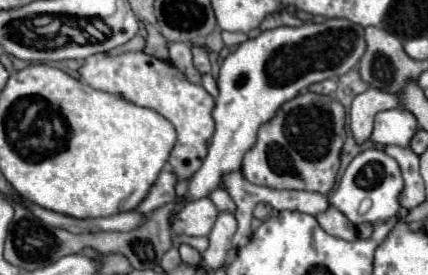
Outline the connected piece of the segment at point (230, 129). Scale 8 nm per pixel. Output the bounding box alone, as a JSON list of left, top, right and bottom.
[175,19,365,215]

